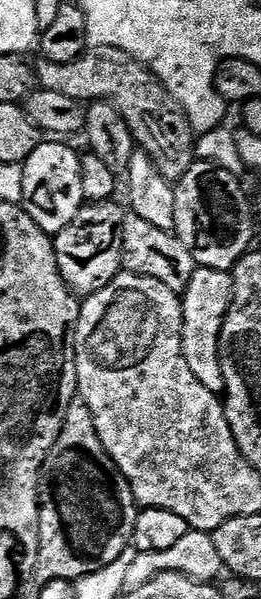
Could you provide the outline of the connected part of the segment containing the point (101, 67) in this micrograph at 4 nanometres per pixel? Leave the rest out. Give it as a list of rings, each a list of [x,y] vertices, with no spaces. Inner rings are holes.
[[[88,47],[73,62],[49,62],[36,59],[35,83],[39,88],[66,94],[80,102],[107,101],[120,112],[132,132],[136,145],[155,163],[167,181],[178,182],[197,159],[196,133],[192,132],[187,115],[165,90],[165,86],[147,65],[137,62],[125,50]]]

